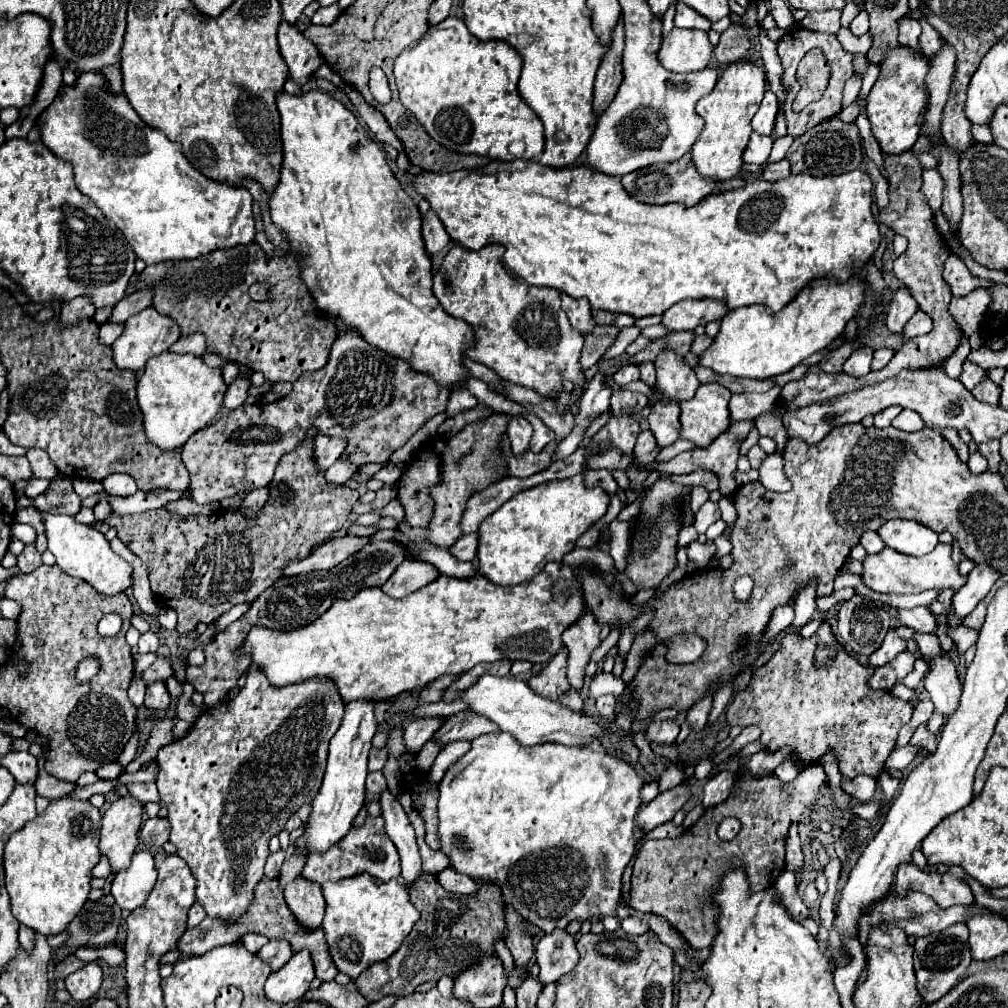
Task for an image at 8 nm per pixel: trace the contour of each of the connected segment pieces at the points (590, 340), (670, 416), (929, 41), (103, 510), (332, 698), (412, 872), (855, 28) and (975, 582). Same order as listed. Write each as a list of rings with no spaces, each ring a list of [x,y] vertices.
[[[597,326],[591,334],[585,336],[585,346],[581,352],[581,366],[591,368],[597,364],[597,360],[607,352],[607,348],[615,342],[619,334],[619,328],[615,326]]]
[[[651,388],[651,392],[655,394],[655,404],[647,420],[659,448],[665,448],[679,438],[679,404],[663,404],[663,400],[659,400],[659,390]]]
[[[923,16],[921,28],[923,28],[923,34],[921,34],[919,42],[921,42],[923,54],[929,58],[929,56],[933,56],[941,48],[941,36],[939,36],[939,32],[935,28],[931,28],[931,24],[927,22],[927,16]]]
[[[107,494],[101,496],[101,500],[99,500],[99,504],[93,508],[93,512],[95,512],[95,522],[105,522],[107,516],[113,514],[113,510],[111,510],[111,506],[109,506],[109,500],[107,500]]]
[[[251,664],[245,686],[233,700],[207,708],[185,738],[159,750],[157,790],[169,808],[169,840],[175,844],[177,856],[187,862],[197,878],[197,902],[203,904],[207,916],[237,920],[247,910],[247,904],[253,898],[253,888],[263,878],[269,840],[285,828],[285,822],[299,806],[311,804],[315,792],[319,792],[329,740],[341,726],[343,710],[345,704],[333,680],[321,676],[273,688],[263,672]]]
[[[389,790],[381,794],[379,802],[381,802],[383,818],[385,818],[385,832],[395,842],[399,856],[401,856],[401,870],[403,870],[401,876],[407,888],[413,888],[419,876],[423,874],[421,856],[419,856],[417,842],[415,842],[415,830],[411,822],[407,820],[407,814],[401,808],[399,800]]]
[[[865,10],[860,11],[857,18],[851,22],[851,32],[855,36],[861,36],[861,34],[867,34],[869,32],[869,17]]]
[[[977,564],[967,576],[969,578],[967,584],[953,596],[953,608],[957,616],[965,618],[969,612],[973,612],[973,608],[989,594],[989,590],[993,588],[999,576],[1001,574],[995,572],[993,568],[987,568],[985,564]]]

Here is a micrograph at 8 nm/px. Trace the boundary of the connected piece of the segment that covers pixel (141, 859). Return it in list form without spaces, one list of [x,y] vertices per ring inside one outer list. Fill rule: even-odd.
[[[139,850],[133,854],[131,866],[123,872],[117,872],[115,880],[111,882],[111,894],[121,910],[133,912],[147,900],[151,888],[155,886],[155,880],[157,870],[153,854],[147,850]]]

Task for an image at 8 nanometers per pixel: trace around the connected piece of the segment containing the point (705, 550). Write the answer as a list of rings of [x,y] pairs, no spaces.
[[[691,542],[687,546],[687,556],[693,562],[697,569],[704,569],[707,566],[707,561],[710,561],[717,552],[714,543]]]

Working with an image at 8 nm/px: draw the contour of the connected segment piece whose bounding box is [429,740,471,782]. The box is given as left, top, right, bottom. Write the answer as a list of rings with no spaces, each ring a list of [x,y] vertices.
[[[467,740],[451,742],[449,746],[445,746],[445,748],[439,752],[439,756],[435,758],[435,762],[433,762],[431,770],[429,770],[429,772],[431,772],[431,778],[433,778],[435,782],[439,782],[439,780],[445,776],[447,768],[449,768],[455,760],[459,760],[459,756],[467,754],[469,748],[471,748],[471,742],[467,742]]]

